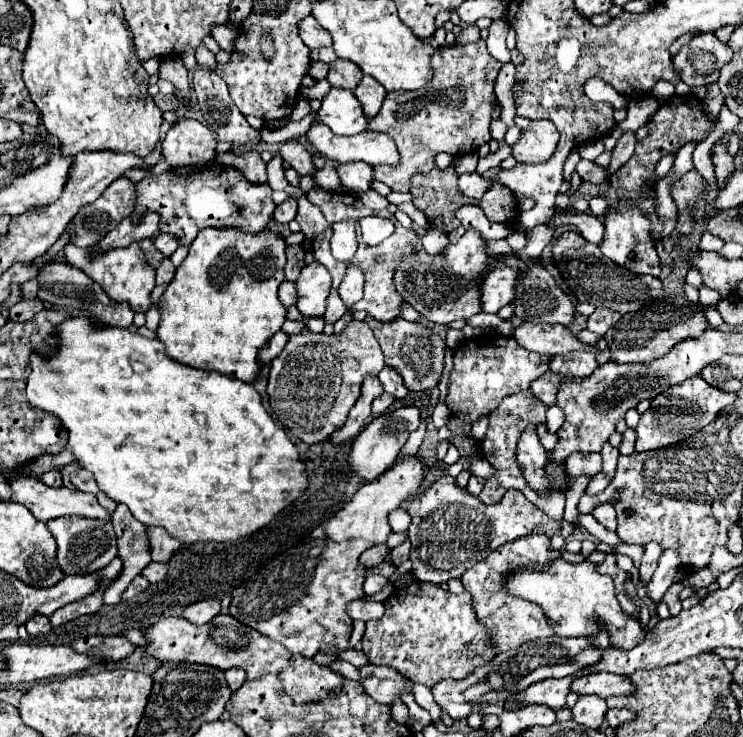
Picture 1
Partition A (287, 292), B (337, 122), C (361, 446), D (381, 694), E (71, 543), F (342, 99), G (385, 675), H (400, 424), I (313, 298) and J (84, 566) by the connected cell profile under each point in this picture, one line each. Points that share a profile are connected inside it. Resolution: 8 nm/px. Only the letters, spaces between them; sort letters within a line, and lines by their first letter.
A
B F
C H
D G
E J
I

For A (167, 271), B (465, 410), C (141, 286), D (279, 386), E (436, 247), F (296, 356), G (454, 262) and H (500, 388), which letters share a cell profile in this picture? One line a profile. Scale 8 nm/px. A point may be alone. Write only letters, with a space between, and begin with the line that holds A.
A
B H
C
D F
E
G

